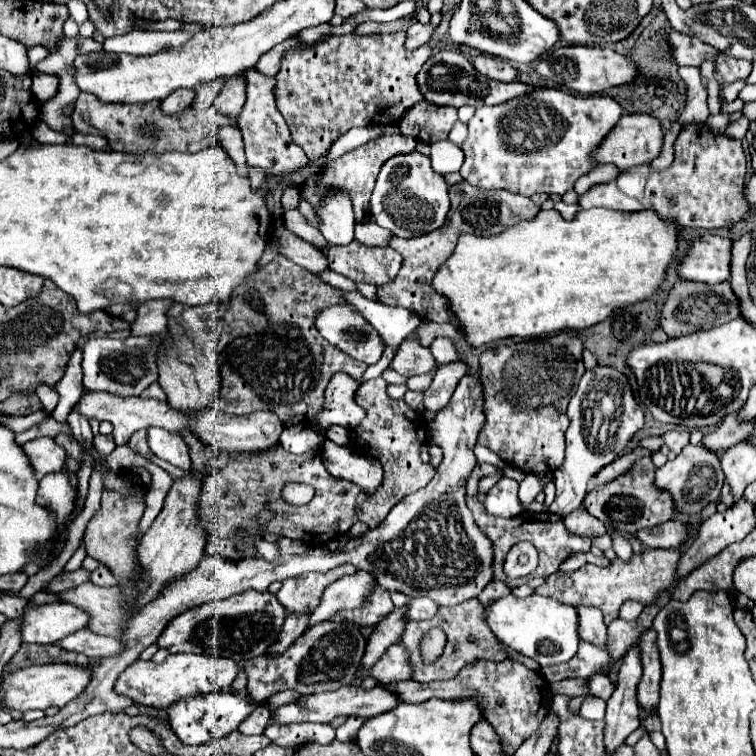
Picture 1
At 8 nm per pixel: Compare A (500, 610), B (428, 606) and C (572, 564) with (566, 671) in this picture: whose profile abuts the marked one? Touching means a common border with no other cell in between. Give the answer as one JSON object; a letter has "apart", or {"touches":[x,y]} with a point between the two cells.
{"A":{"touches":[567,660]},"B":"apart","C":"apart"}

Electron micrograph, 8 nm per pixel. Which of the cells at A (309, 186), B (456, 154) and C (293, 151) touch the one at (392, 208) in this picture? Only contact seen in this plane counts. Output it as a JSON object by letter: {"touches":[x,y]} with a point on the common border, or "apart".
{"A":{"touches":[371,193]},"B":{"touches":[433,168]},"C":"apart"}

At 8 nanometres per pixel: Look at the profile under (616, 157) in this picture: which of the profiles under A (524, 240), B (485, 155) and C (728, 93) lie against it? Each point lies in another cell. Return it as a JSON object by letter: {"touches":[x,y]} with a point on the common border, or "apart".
{"A":"apart","B":{"touches":[604,139]},"C":"apart"}

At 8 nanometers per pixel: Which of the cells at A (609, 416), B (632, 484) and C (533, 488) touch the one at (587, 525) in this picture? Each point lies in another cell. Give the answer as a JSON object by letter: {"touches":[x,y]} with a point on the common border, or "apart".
{"A":{"touches":[571,512]},"B":{"touches":[597,518]},"C":"apart"}

